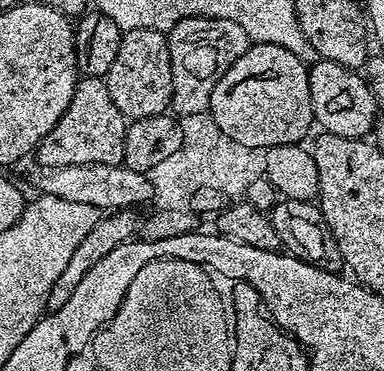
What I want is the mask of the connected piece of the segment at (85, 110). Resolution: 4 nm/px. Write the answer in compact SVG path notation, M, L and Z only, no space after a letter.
M81 76L74 87L74 99L70 107L54 123L54 131L46 135L34 150L34 159L47 169L70 167L71 165L123 165L124 140L129 122L118 111L114 99L110 99L108 82L102 77Z

